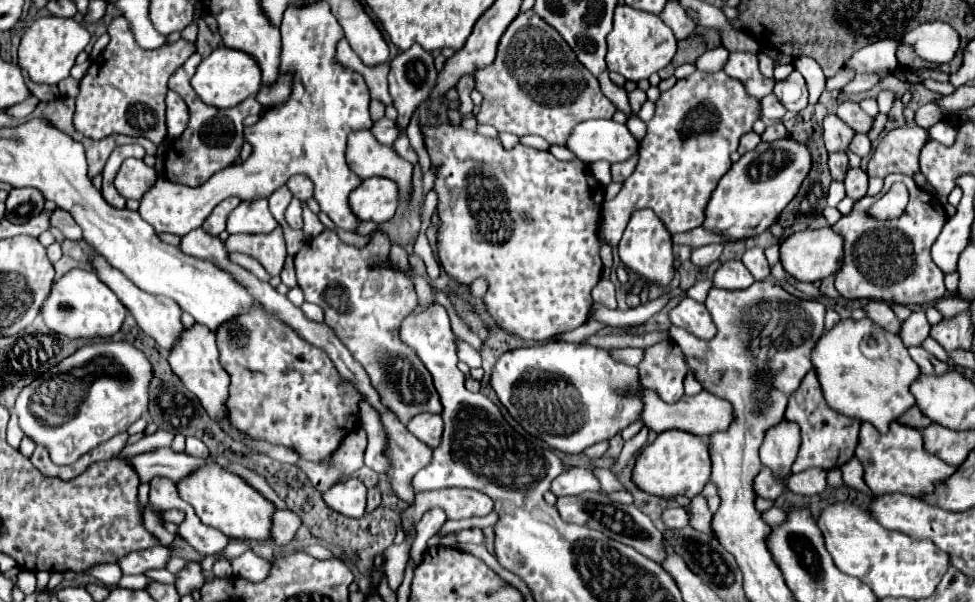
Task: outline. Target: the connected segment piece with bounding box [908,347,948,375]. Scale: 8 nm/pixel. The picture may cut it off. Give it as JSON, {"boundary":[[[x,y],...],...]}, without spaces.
{"boundary":[[[910,347],[908,353],[910,353],[910,357],[918,363],[920,371],[926,373],[926,375],[940,375],[940,373],[944,373],[944,371],[948,369],[946,363],[938,361],[934,355],[930,355],[930,353],[928,353],[926,349],[922,349],[922,347]]]}

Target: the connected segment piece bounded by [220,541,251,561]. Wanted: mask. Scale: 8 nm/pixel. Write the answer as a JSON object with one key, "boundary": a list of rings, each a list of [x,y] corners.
{"boundary":[[[233,541],[221,553],[220,558],[231,561],[233,558],[236,558],[242,555],[244,552],[248,550],[251,550],[251,546],[249,543]]]}

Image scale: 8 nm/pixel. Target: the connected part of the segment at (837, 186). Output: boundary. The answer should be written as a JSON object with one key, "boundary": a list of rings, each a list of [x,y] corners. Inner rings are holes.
{"boundary":[[[832,183],[828,190],[828,197],[826,197],[827,205],[836,207],[842,199],[844,199],[844,185],[842,183]]]}

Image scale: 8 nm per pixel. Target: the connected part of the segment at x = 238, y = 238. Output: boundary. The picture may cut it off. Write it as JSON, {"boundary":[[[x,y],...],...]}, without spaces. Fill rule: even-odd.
{"boundary":[[[280,225],[268,235],[230,235],[226,241],[226,249],[252,255],[266,267],[270,275],[280,275],[286,259],[286,245]]]}

